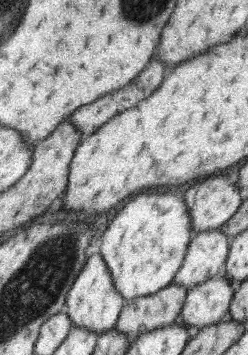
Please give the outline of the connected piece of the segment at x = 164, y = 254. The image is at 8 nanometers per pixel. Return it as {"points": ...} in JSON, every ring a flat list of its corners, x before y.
{"points":[[157,190,130,197,102,235,100,254,110,266,115,287,127,300,150,296,169,287,178,275,194,238,184,195]]}

